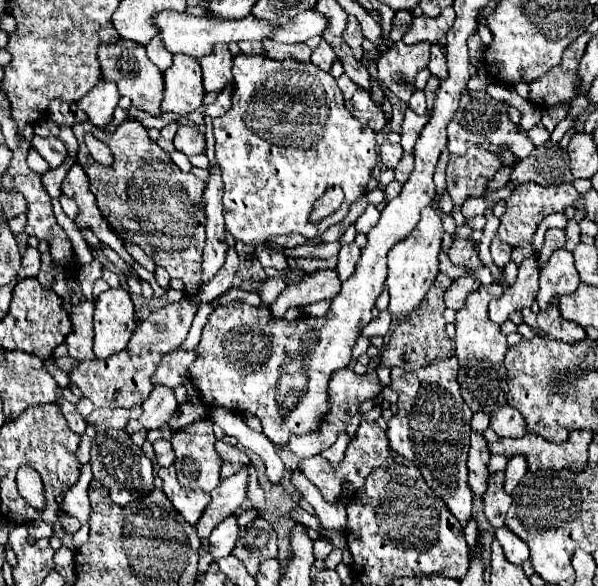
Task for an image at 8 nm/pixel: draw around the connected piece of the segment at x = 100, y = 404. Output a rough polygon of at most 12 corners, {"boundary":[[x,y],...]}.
{"boundary":[[184,299],[138,323],[124,351],[68,373],[96,409],[142,405],[186,339]]}

